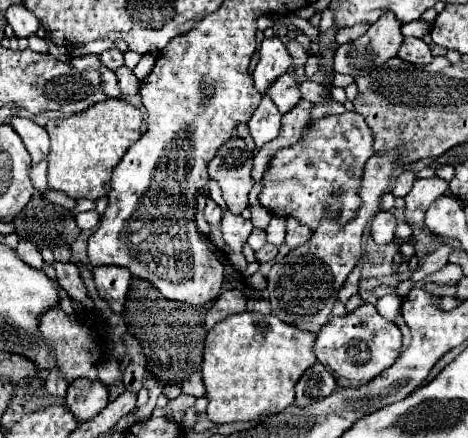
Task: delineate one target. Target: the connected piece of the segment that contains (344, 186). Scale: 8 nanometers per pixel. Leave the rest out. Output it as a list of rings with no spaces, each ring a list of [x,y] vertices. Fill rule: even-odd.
[[[346,111],[342,115],[322,117],[298,141],[298,145],[282,149],[270,159],[260,203],[270,209],[272,215],[294,215],[312,229],[322,219],[324,205],[330,205],[330,193],[342,193],[340,199],[334,197],[334,209],[350,217],[350,213],[358,209],[358,195],[354,193],[354,189],[358,189],[358,175],[372,153],[372,131],[360,113]]]

